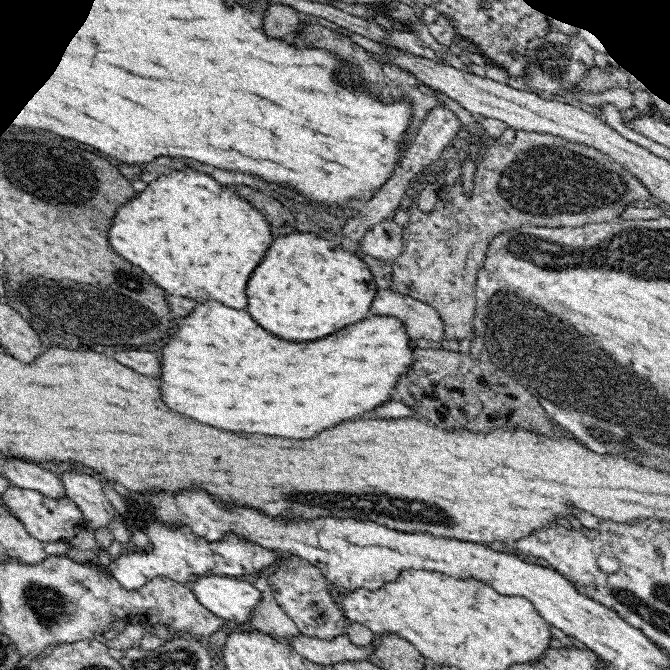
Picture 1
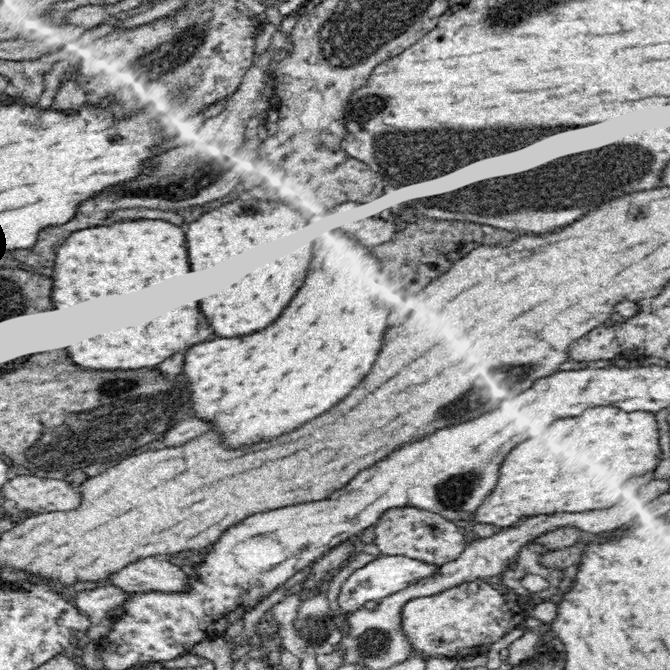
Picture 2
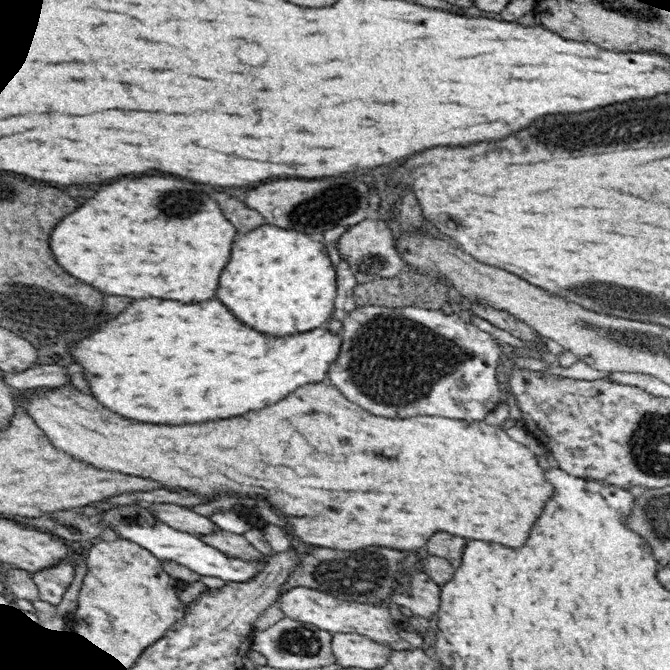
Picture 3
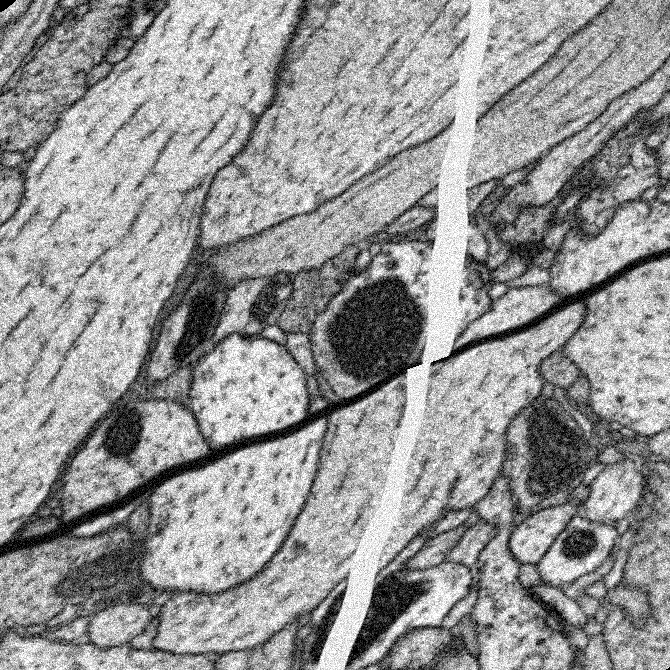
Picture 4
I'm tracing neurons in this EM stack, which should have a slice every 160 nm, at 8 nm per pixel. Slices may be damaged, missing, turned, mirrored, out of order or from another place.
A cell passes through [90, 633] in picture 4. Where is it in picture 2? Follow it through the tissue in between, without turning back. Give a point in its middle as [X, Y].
[34, 495]

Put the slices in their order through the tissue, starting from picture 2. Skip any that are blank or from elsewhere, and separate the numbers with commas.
2, 1, 3, 4

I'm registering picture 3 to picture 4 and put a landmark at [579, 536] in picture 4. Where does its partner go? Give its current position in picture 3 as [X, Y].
[323, 640]

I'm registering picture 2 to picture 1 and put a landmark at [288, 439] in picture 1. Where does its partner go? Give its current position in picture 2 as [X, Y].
[321, 423]

